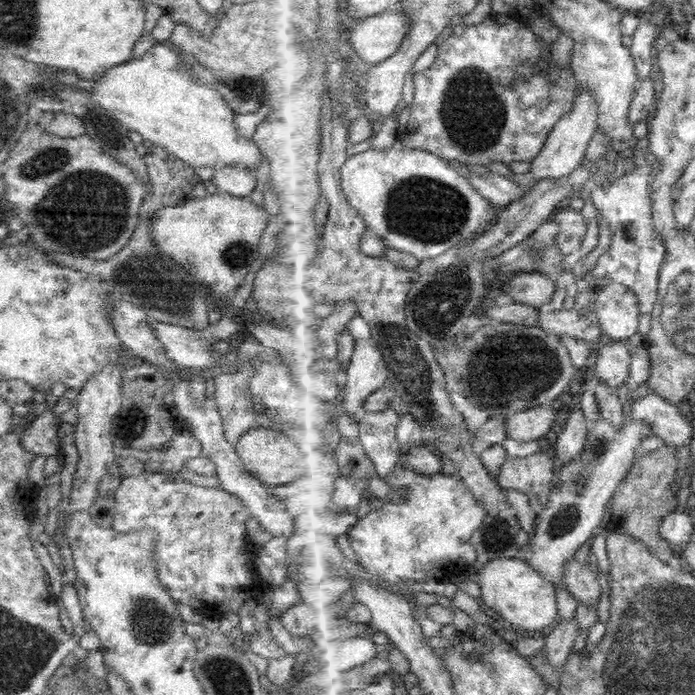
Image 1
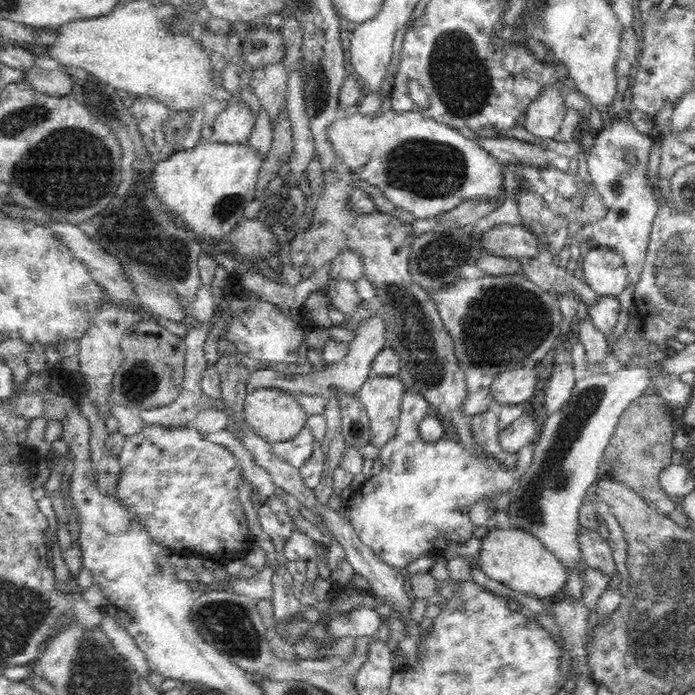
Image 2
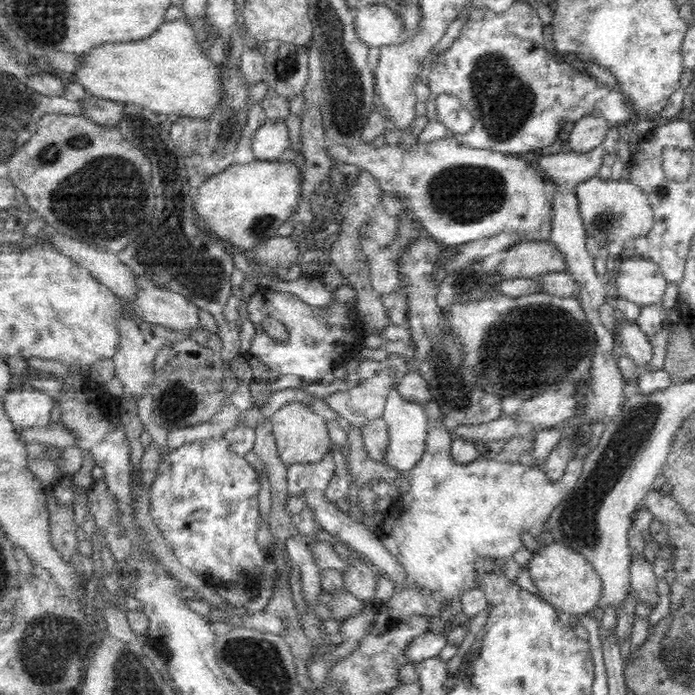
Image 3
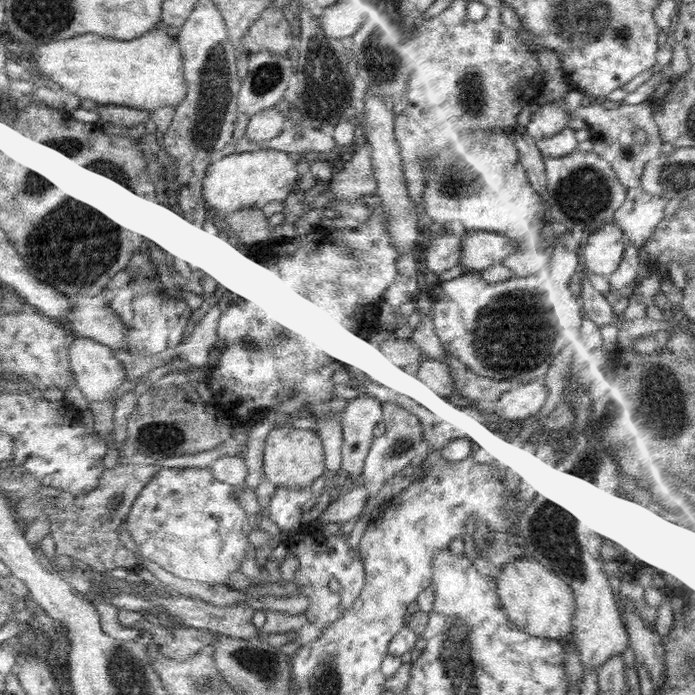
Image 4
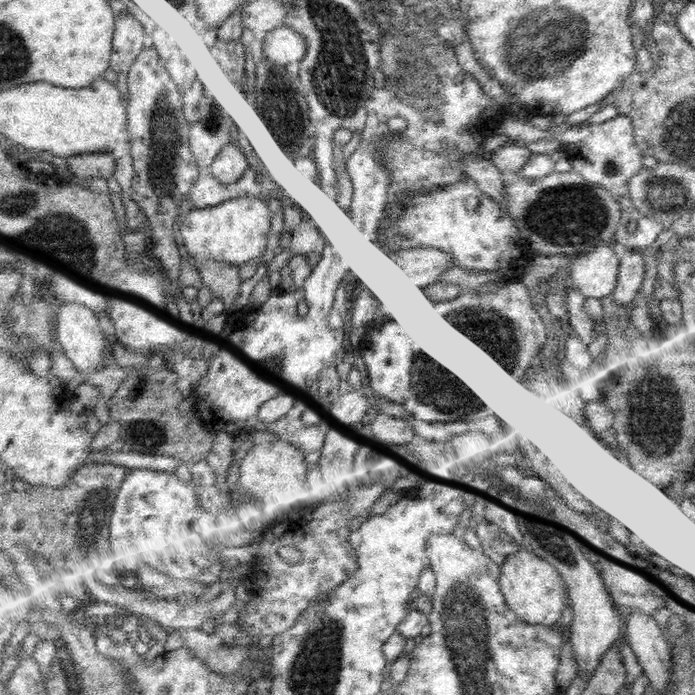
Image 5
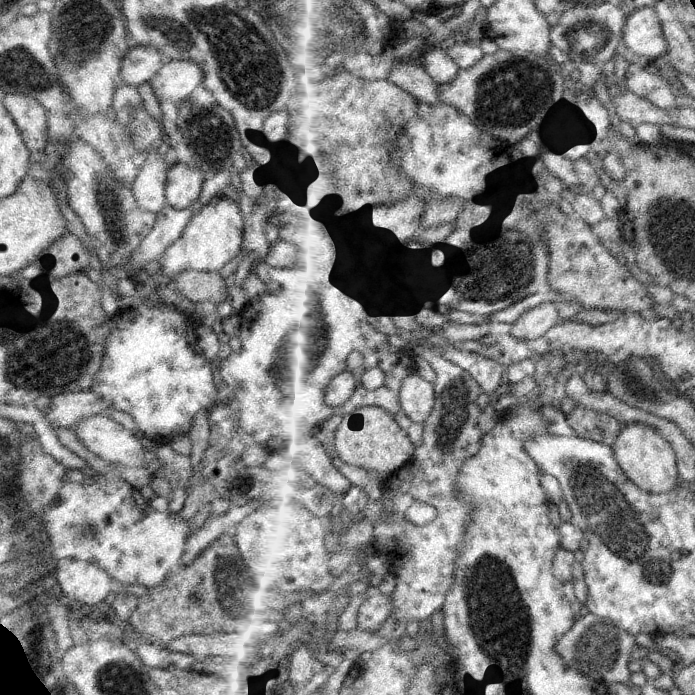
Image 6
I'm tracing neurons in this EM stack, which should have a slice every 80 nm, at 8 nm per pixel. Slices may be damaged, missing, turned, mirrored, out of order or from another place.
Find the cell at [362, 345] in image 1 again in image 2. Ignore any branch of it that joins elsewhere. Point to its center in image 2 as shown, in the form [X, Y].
[349, 376]

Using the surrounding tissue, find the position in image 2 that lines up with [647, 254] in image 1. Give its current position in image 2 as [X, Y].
[635, 215]

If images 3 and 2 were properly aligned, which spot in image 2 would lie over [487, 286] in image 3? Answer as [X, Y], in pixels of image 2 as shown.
[456, 261]

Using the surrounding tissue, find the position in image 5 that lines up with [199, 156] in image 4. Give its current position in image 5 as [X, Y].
[167, 208]

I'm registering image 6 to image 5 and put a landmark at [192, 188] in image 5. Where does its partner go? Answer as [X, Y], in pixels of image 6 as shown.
[154, 232]

